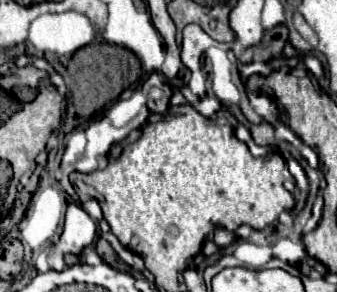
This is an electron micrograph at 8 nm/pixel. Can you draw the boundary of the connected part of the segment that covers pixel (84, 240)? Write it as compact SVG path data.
M70 203L64 217L64 231L60 237L60 263L62 263L60 269L66 267L62 261L64 253L80 255L82 247L94 243L94 239L96 239L96 223L78 203Z

